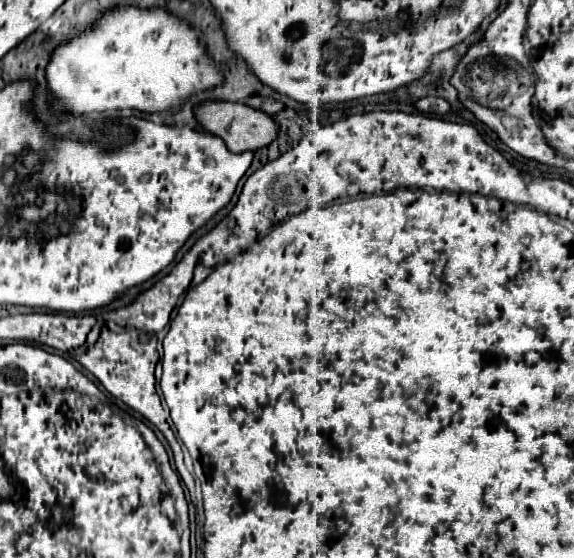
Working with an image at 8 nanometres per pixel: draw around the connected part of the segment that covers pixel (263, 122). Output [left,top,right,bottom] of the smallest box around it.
[196,102,278,154]

